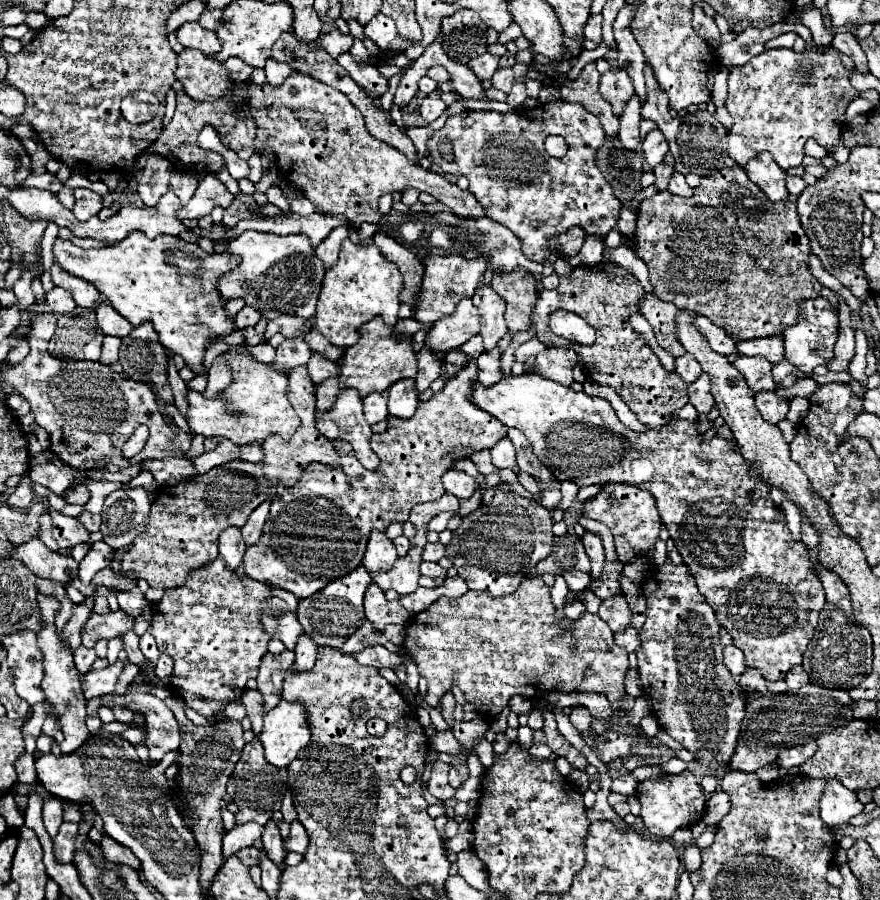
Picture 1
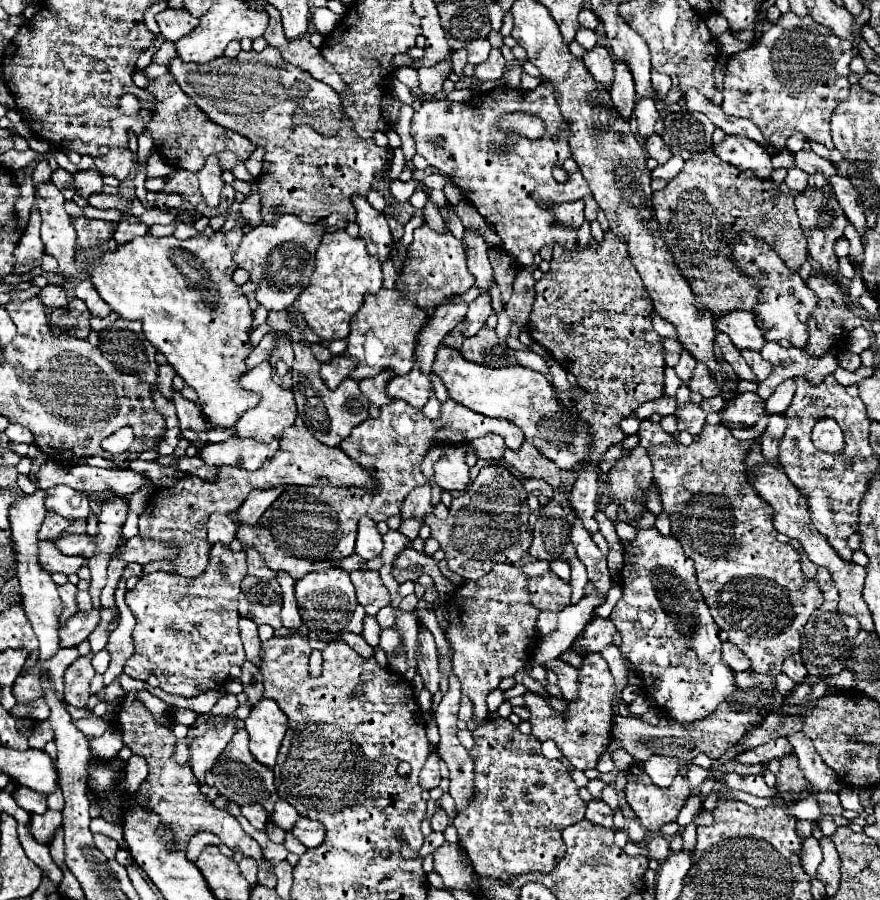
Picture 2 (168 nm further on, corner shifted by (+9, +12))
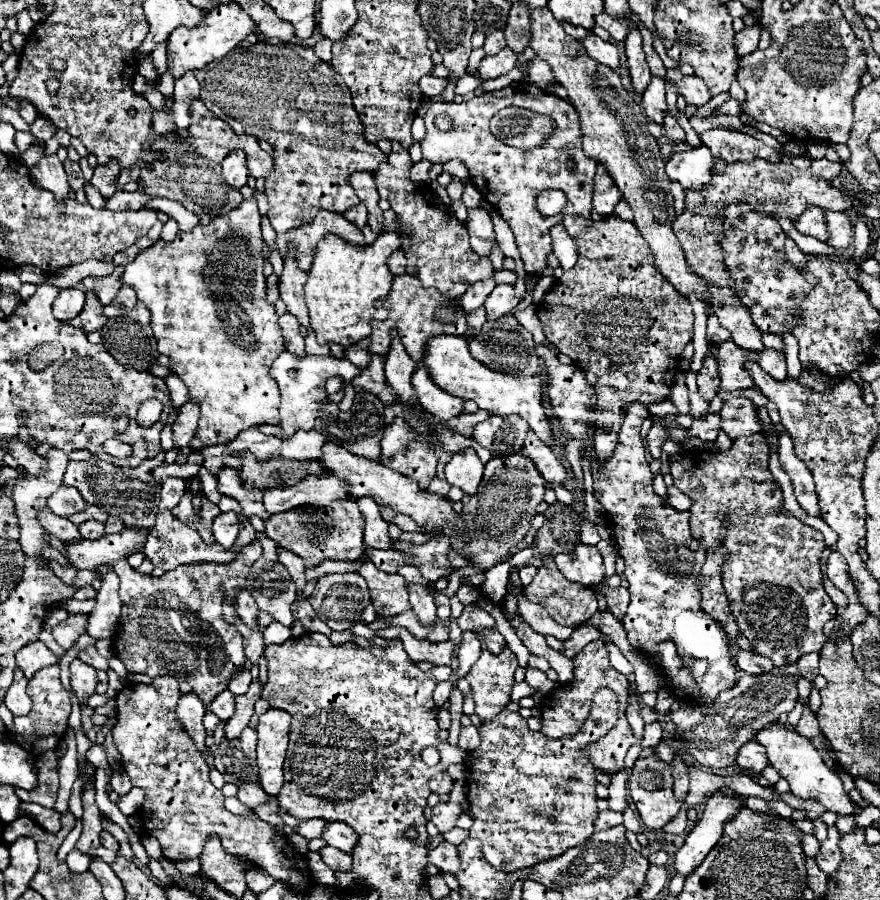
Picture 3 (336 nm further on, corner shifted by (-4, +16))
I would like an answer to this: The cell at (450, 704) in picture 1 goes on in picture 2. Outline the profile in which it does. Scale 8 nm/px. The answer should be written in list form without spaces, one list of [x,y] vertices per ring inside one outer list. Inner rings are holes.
[[[418,624],[418,644],[416,644],[416,670],[422,676],[422,682],[426,690],[432,694],[438,692],[438,680],[440,680],[440,670],[438,670],[438,658],[436,658],[436,644],[432,634],[424,624]]]

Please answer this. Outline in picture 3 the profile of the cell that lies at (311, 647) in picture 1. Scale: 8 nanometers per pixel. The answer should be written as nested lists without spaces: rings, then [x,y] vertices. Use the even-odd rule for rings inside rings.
[[[277,548],[277,552],[279,552],[279,562],[289,570],[289,574],[291,574],[291,578],[293,578],[297,590],[301,592],[303,584],[307,582],[307,580],[305,580],[303,560],[301,560],[297,554],[293,554],[293,552],[289,552],[289,550],[283,550],[283,548]]]

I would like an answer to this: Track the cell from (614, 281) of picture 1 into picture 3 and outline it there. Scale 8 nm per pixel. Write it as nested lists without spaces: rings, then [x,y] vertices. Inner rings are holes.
[[[613,214],[607,216],[607,218],[603,218],[603,220],[599,220],[599,222],[587,222],[587,220],[579,218],[579,216],[567,216],[567,218],[563,218],[563,226],[565,226],[565,230],[569,232],[569,236],[573,238],[575,246],[577,246],[579,260],[577,260],[577,264],[575,264],[571,270],[563,272],[563,276],[561,276],[559,280],[555,280],[555,284],[551,286],[551,290],[545,294],[545,298],[543,298],[541,304],[537,306],[537,316],[539,316],[541,324],[543,324],[543,332],[545,332],[545,336],[547,336],[547,342],[555,344],[555,346],[559,348],[559,352],[567,354],[567,356],[575,362],[577,368],[581,368],[581,370],[591,370],[591,372],[597,376],[597,384],[595,384],[595,390],[597,390],[597,392],[595,392],[595,394],[597,394],[597,408],[595,408],[595,414],[597,414],[597,426],[595,426],[595,458],[603,462],[603,460],[609,460],[609,458],[611,458],[611,452],[613,452],[615,446],[617,446],[619,428],[621,428],[621,424],[623,424],[623,416],[625,416],[629,404],[633,404],[633,402],[651,404],[651,402],[655,402],[655,400],[663,402],[663,400],[669,398],[671,386],[673,386],[673,380],[675,380],[675,370],[677,370],[677,364],[679,364],[679,356],[681,356],[685,344],[691,342],[691,338],[693,338],[693,310],[691,310],[689,300],[683,298],[683,296],[679,296],[679,292],[675,292],[675,288],[673,288],[673,286],[659,274],[659,270],[653,266],[653,262],[651,262],[651,258],[649,258],[649,246],[647,246],[647,242],[643,240],[641,232],[635,228],[633,222],[623,222],[623,220],[619,220],[617,216],[613,216]],[[633,350],[639,352],[635,358],[631,356]]]

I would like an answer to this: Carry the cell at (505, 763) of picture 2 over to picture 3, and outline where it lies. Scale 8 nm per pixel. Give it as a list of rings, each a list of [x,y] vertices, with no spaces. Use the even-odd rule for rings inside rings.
[[[603,688],[595,694],[589,714],[589,724],[581,728],[573,738],[551,740],[541,732],[533,732],[527,720],[517,712],[501,712],[491,722],[479,726],[481,746],[467,756],[467,800],[475,818],[471,826],[471,838],[481,840],[485,860],[503,872],[515,872],[529,868],[537,862],[555,858],[573,846],[583,844],[593,834],[593,822],[599,814],[595,804],[595,768],[589,766],[586,746],[605,736],[617,722],[617,696]]]

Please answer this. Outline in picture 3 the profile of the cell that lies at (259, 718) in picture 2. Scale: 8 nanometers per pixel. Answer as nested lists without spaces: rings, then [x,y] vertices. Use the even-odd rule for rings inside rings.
[[[269,708],[259,716],[257,764],[263,790],[269,796],[277,796],[279,788],[283,786],[283,760],[289,742],[291,718],[293,716],[289,712],[283,712],[279,708]]]

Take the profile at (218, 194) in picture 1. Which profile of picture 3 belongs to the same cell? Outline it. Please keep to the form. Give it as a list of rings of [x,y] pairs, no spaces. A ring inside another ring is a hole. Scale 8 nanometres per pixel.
[[[233,150],[223,162],[221,162],[221,168],[223,168],[223,178],[225,182],[235,188],[235,190],[241,190],[245,184],[247,184],[247,178],[249,178],[249,172],[247,172],[247,166],[245,166],[245,154],[241,150]]]

